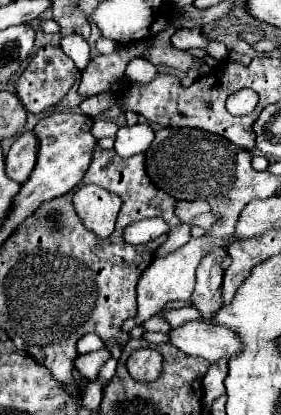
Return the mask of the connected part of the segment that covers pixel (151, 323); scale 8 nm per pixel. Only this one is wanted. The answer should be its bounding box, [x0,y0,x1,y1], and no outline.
[141,314,171,332]

